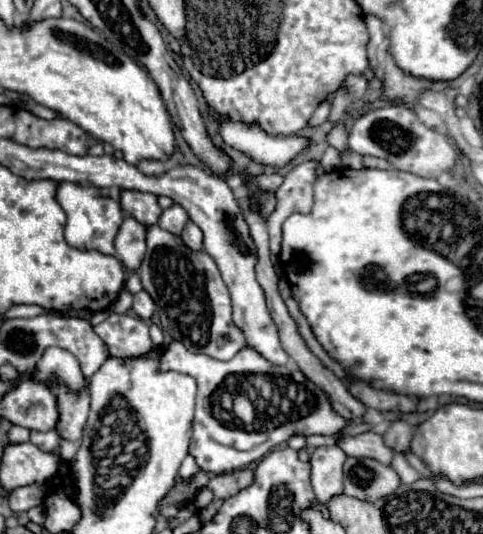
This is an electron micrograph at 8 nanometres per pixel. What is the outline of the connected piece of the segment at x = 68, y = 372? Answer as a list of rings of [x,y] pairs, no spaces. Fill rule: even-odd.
[[[51,347],[51,349],[45,351],[43,359],[37,365],[37,373],[33,375],[33,379],[47,383],[51,387],[59,379],[63,379],[71,389],[83,387],[83,375],[81,375],[77,359],[71,353],[67,353],[65,349],[59,349],[59,347]]]

